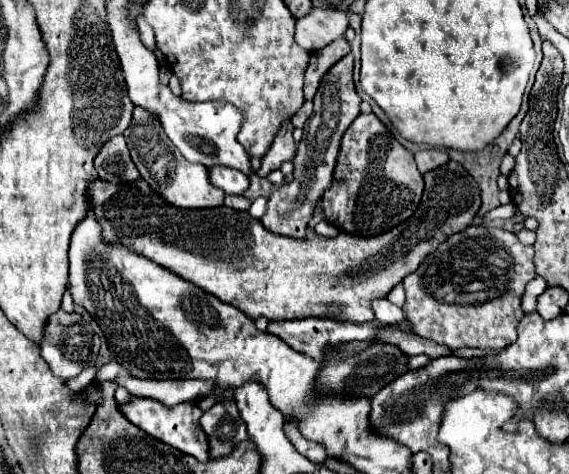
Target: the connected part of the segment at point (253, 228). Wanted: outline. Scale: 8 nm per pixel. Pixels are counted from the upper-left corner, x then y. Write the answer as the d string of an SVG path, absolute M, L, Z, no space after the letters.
M447 162L445 166L425 174L425 192L423 192L423 200L421 200L421 206L417 212L413 212L413 216L409 220L405 220L403 224L395 226L393 230L385 232L385 234L379 234L379 236L373 236L373 238L361 238L361 236L351 236L351 234L345 234L341 232L337 238L319 238L315 234L309 234L309 238L305 240L295 240L295 238L285 238L285 236L275 236L271 234L269 230L265 230L261 226L261 222L257 218L253 218L251 214L247 212L239 212L239 210L233 210L233 208L227 208L227 206L219 206L219 208L209 208L209 210L181 210L181 208L173 208L169 206L161 196L157 196L149 184L145 184L143 178L139 178L137 182L133 184L111 184L111 182L103 182L103 180L97 180L95 184L91 184L89 188L89 204L93 204L89 210L95 212L97 216L97 222L103 226L103 238L107 242L121 242L129 248L133 248L135 252L143 254L145 258L173 270L175 274L179 274L181 278L197 284L199 288L203 288L205 292L217 296L221 302L225 304L231 304L235 308L239 308L241 312L245 312L251 320L257 320L257 318L267 318L267 320L299 320L299 318L331 318L331 320L337 320L337 322L353 322L353 324L363 324L363 322L369 322L373 320L373 310L371 310L371 302L373 300L379 300L379 298L387 298L387 294L391 292L393 286L397 286L407 274L411 274L413 270L419 268L419 264L425 260L427 254L431 254L433 250L437 250L437 246L441 242L445 242L451 234L457 234L461 230L465 230L477 216L479 208L481 208L481 192L479 192L479 186L477 182L473 180L473 176L459 164L459 162Z

